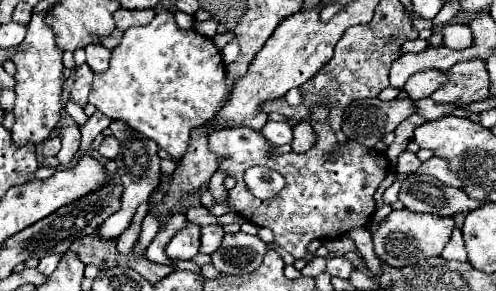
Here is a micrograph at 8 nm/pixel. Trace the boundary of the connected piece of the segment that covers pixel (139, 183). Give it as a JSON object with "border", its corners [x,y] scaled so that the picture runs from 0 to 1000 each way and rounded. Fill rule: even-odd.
{"border":[[[226,416],[222,423],[222,443],[226,443],[226,464],[242,485],[242,526],[238,526],[238,546],[234,546],[234,567],[238,567],[238,601],[246,615],[246,643],[250,643],[250,663],[246,663],[246,711],[242,725],[234,725],[230,739],[222,739],[206,773],[202,773],[202,814],[210,821],[226,821],[226,814],[238,814],[250,787],[262,780],[262,759],[274,732],[274,711],[286,698],[286,691],[298,691],[298,670],[323,636],[323,540],[319,540],[319,498],[290,471],[286,457],[270,450],[258,423],[246,423],[246,416]]]}

